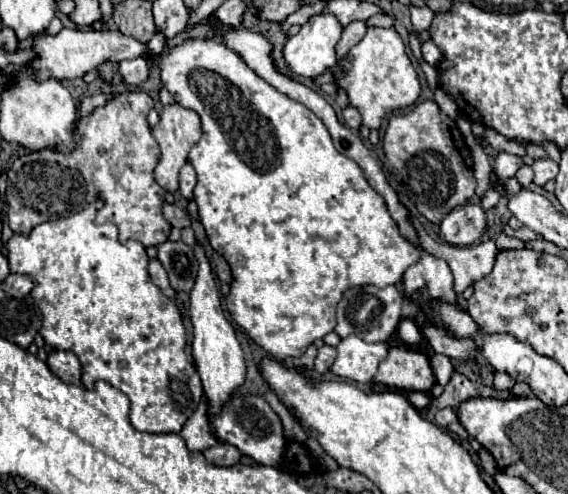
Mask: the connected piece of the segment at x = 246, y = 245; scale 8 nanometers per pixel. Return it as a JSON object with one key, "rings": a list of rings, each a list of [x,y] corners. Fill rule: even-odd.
{"rings":[[[62,29],[56,37],[52,35],[42,35],[34,41],[34,51],[38,53],[38,59],[32,61],[32,67],[36,71],[36,77],[40,81],[54,77],[54,79],[74,79],[74,77],[82,77],[84,73],[96,69],[100,63],[104,61],[122,61],[122,59],[136,59],[136,57],[154,57],[158,67],[160,67],[160,79],[162,85],[170,91],[170,95],[174,97],[176,103],[180,103],[182,107],[194,109],[200,119],[202,119],[202,137],[200,141],[190,149],[188,159],[194,165],[196,173],[198,173],[198,183],[194,189],[194,201],[198,203],[198,215],[200,215],[200,223],[206,229],[208,241],[212,245],[214,251],[218,251],[220,255],[224,255],[224,259],[228,261],[230,269],[232,269],[232,289],[228,295],[228,311],[232,315],[232,319],[248,331],[248,335],[262,347],[266,349],[272,357],[276,357],[278,361],[284,361],[286,357],[300,357],[308,345],[312,345],[316,339],[322,339],[326,333],[330,333],[336,327],[336,305],[340,301],[340,295],[354,287],[354,285],[376,285],[376,287],[386,287],[386,285],[394,285],[402,279],[404,271],[416,263],[420,259],[420,251],[410,245],[406,239],[400,237],[396,223],[392,221],[384,199],[368,185],[368,181],[364,179],[362,169],[358,167],[358,163],[354,163],[352,159],[340,155],[332,143],[332,137],[328,133],[328,129],[324,127],[324,123],[302,103],[290,99],[288,95],[282,95],[280,91],[276,91],[270,83],[266,83],[262,77],[258,77],[244,61],[240,55],[236,55],[234,51],[230,51],[226,45],[218,43],[216,39],[184,39],[180,45],[166,49],[160,55],[148,53],[146,43],[140,43],[134,37],[126,37],[120,31],[94,31],[94,29]]]}

